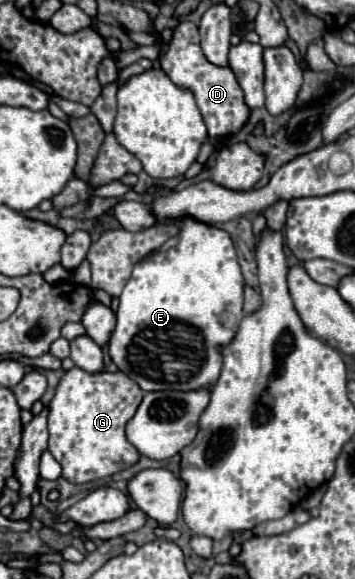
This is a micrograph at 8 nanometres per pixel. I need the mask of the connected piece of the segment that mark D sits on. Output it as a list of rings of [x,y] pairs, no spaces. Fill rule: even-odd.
[[[184,21],[174,29],[170,49],[162,57],[160,65],[162,65],[164,73],[172,79],[174,85],[194,93],[196,105],[204,117],[208,135],[212,139],[238,133],[248,123],[250,107],[244,101],[244,91],[240,89],[240,85],[234,77],[234,71],[230,67],[218,67],[206,59],[206,55],[200,49],[200,35],[198,35],[198,27],[194,23]]]

